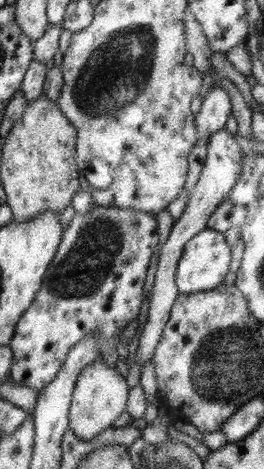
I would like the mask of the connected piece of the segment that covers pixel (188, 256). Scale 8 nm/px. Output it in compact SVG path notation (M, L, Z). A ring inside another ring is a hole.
M206 228L184 246L176 270L177 288L185 294L213 290L222 284L226 273L232 270L228 269L231 267L230 259L233 259L233 251L230 251L230 244L226 241L225 234Z

